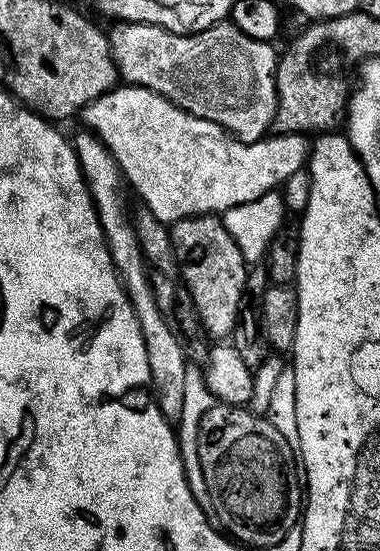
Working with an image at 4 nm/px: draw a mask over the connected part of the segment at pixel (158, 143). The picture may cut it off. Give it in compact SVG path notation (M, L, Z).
M124 84L112 89L111 92L102 94L94 102L90 102L85 106L82 113L84 119L83 127L89 132L93 132L102 143L108 147L110 154L118 162L121 177L130 185L130 188L141 196L143 207L149 208L154 217L163 221L165 224L173 224L179 220L184 220L188 216L213 215L222 214L230 206L242 206L242 202L254 202L254 198L262 198L262 194L267 192L275 192L290 178L290 174L301 171L305 167L310 144L303 135L293 134L291 136L277 136L275 134L265 135L262 140L246 141L241 140L239 136L233 136L225 131L224 128L212 123L208 119L198 118L189 112L183 111L181 108L174 106L168 99L162 98L162 94L158 94L149 88L143 88L137 84Z

